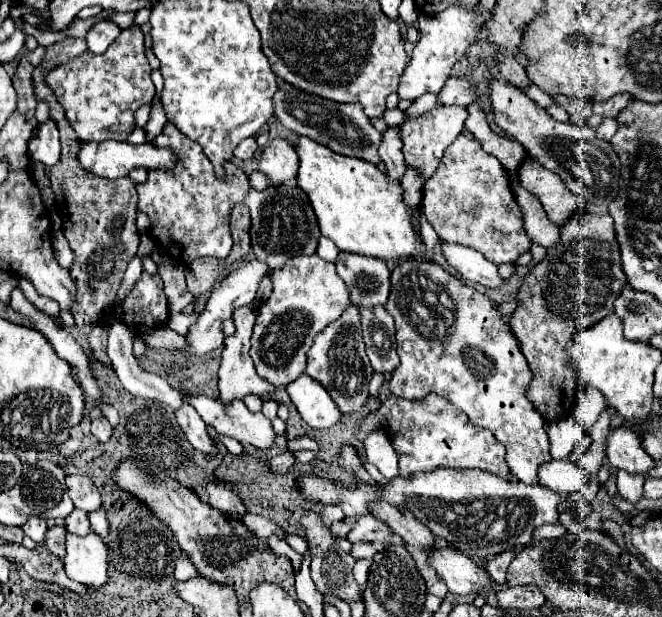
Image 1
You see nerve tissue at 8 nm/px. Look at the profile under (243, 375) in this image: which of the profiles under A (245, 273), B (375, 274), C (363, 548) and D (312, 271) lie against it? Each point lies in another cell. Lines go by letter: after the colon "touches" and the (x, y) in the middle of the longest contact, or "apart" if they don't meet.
A: touches (241, 306)
B: apart
C: apart
D: touches (251, 356)

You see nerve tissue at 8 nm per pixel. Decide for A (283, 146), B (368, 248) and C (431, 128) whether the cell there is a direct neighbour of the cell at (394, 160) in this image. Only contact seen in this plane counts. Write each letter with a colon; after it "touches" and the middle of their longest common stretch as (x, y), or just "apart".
A: apart
B: touches (391, 178)
C: touches (402, 146)

